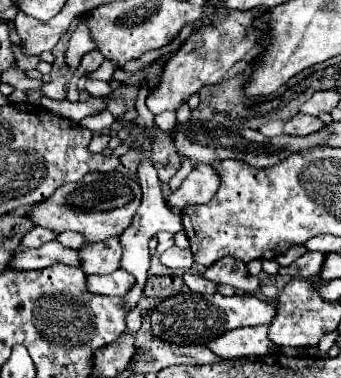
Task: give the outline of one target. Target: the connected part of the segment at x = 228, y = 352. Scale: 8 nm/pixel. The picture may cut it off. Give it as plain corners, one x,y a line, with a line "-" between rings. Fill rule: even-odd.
267,325
257,327
241,327
231,333
223,333
217,341
209,341
207,345
219,357
265,357
271,353
273,345
267,337

